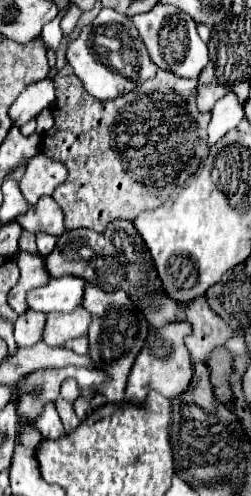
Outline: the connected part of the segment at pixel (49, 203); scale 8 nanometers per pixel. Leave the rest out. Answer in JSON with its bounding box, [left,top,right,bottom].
[16,196,66,236]

